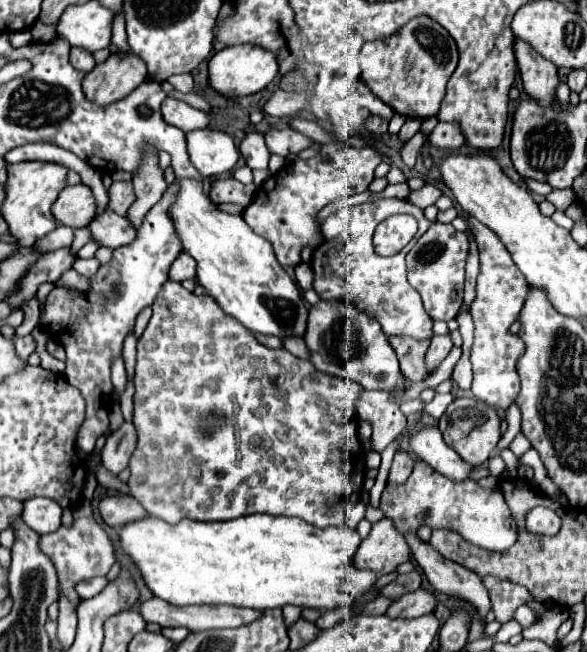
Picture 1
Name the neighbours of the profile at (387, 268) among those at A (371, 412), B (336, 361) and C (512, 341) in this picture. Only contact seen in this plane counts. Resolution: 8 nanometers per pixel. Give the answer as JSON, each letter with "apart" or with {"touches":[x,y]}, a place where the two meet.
{"A":"apart","B":{"touches":[360,310]},"C":"apart"}

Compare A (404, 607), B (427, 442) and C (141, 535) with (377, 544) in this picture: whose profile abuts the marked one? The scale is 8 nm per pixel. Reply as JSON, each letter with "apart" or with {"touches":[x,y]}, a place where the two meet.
{"A":"apart","B":"apart","C":{"touches":[361,569]}}

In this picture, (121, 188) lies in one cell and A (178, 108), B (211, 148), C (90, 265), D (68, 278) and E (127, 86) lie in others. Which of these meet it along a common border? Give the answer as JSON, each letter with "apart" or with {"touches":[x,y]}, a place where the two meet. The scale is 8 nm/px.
{"A":"apart","B":"apart","C":"apart","D":"apart","E":"apart"}

